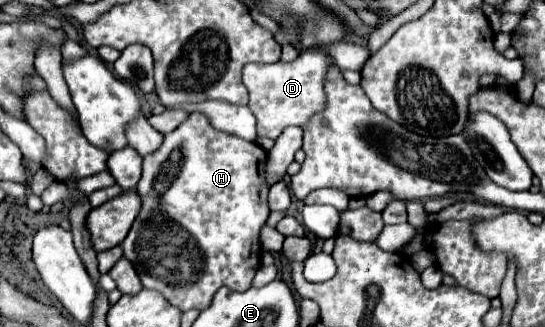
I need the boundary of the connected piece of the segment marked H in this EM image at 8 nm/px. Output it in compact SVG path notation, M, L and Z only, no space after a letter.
M191 113L185 119L185 123L181 123L175 131L171 131L169 135L165 135L165 141L163 141L161 149L155 151L153 155L147 155L143 159L143 177L137 183L137 193L143 199L143 209L141 209L139 217L135 219L129 235L121 243L125 257L137 269L137 273L139 273L141 283L143 283L145 289L159 291L171 305L179 307L181 311L189 311L189 309L203 311L203 309L207 309L209 303L211 303L211 299L213 299L213 295L217 293L217 289L225 287L225 285L229 289L233 289L233 291L247 291L249 289L251 279L255 277L255 273L257 273L257 269L261 265L261 253L263 253L263 249L261 249L261 243L259 243L259 231L261 231L261 227L265 225L265 221L269 217L267 185L265 185L265 171L263 171L265 159L267 159L267 151L263 147L259 147L257 143L245 141L245 139L239 139L235 135L227 135L223 131L213 129L211 123L209 123L209 119L203 113Z

